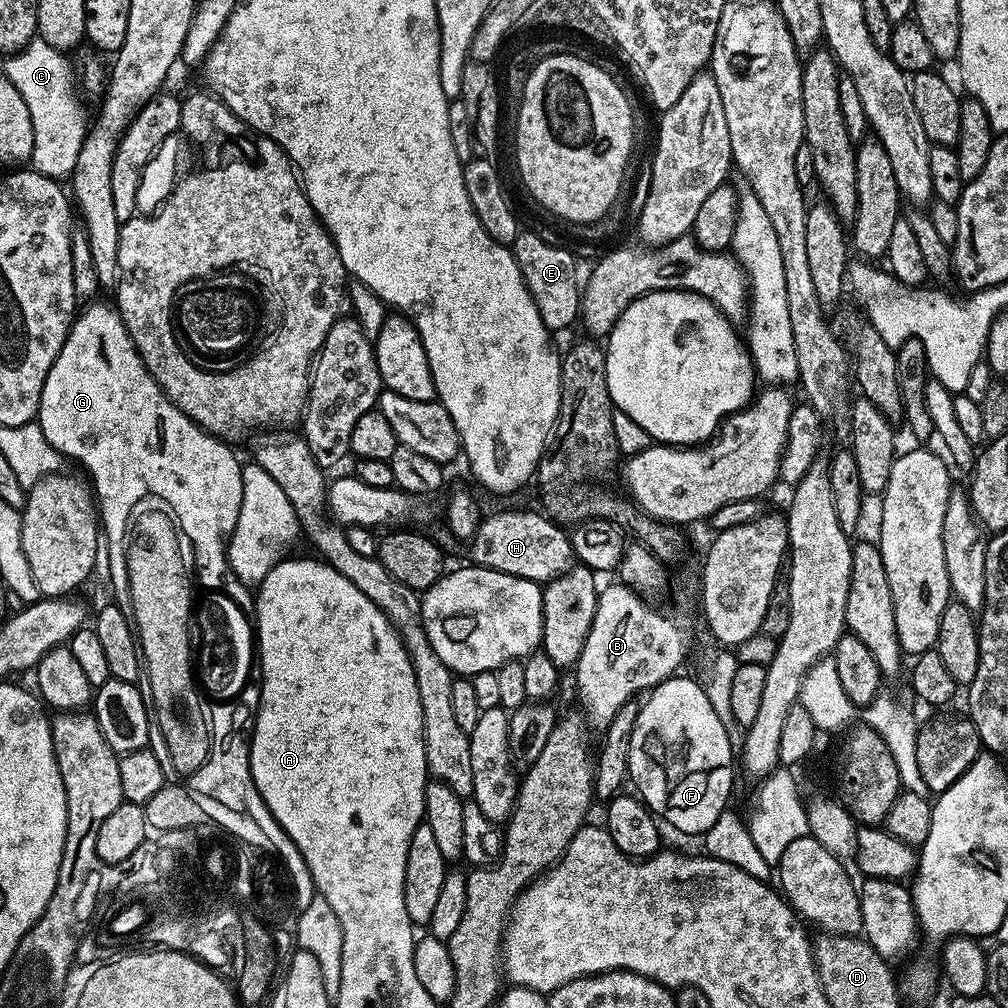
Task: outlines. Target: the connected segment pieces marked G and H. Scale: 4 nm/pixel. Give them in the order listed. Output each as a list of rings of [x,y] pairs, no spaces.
[[[100,303],[85,307],[77,315],[66,346],[62,346],[62,354],[58,354],[58,362],[54,362],[50,378],[46,378],[38,417],[46,441],[69,461],[84,464],[92,475],[96,483],[94,496],[98,501],[98,516],[106,540],[130,544],[138,516],[136,507],[143,500],[153,500],[156,503],[153,505],[169,516],[179,539],[189,540],[198,555],[223,557],[226,545],[236,533],[242,510],[242,463],[221,437],[213,436],[174,406],[138,354],[119,311]]]
[[[502,512],[485,519],[476,539],[471,541],[472,556],[482,568],[521,576],[523,580],[547,586],[560,576],[567,576],[574,567],[574,553],[569,533],[561,525],[538,512]]]

